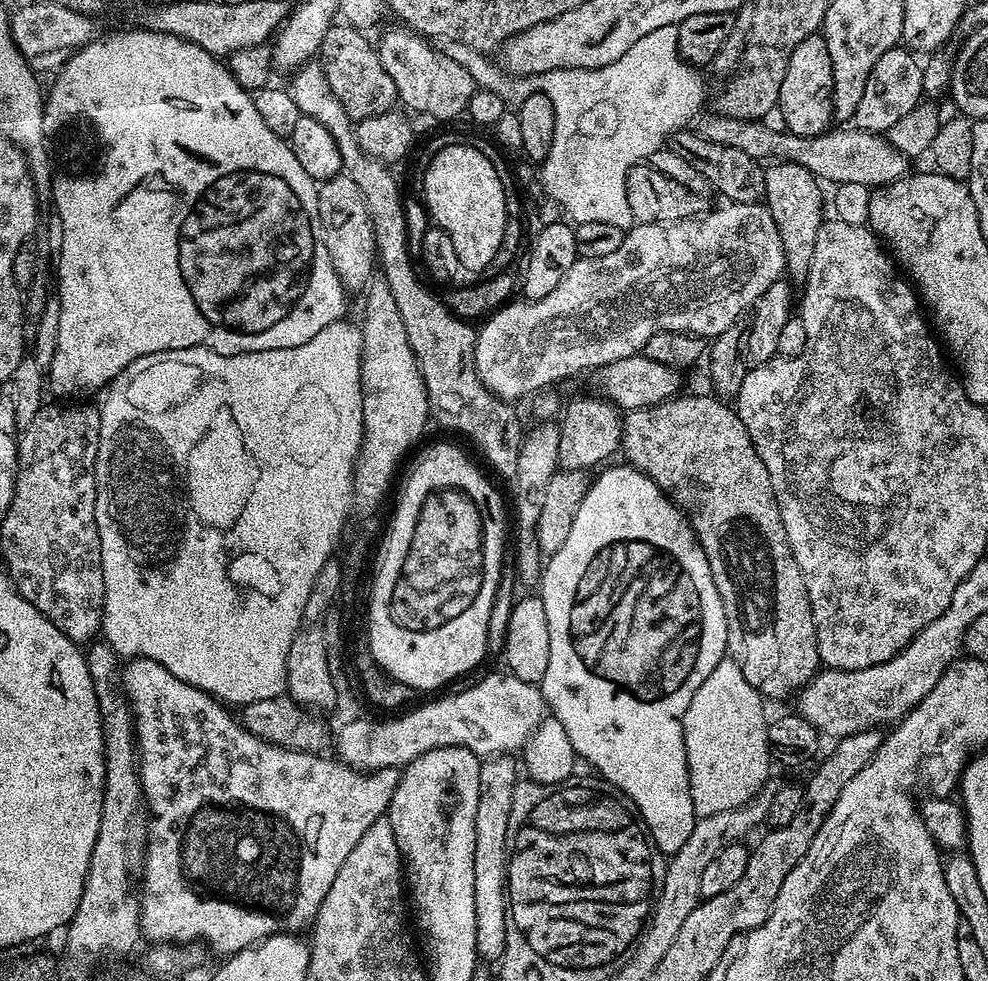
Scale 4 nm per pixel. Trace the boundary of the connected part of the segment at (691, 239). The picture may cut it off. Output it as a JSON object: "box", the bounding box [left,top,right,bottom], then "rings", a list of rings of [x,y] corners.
{"box":[475,202,785,402],"rings":[[[731,202],[721,203],[721,208],[716,208],[713,212],[705,211],[688,217],[686,220],[678,220],[675,224],[636,224],[627,229],[622,238],[622,246],[618,250],[613,250],[606,254],[606,258],[594,258],[593,260],[581,260],[577,258],[574,266],[566,270],[566,278],[546,294],[546,298],[529,300],[527,302],[509,302],[503,308],[492,313],[485,319],[485,324],[479,327],[475,342],[475,362],[476,373],[484,385],[489,388],[499,400],[505,402],[517,402],[523,396],[531,397],[541,390],[547,389],[547,384],[556,384],[559,380],[568,380],[571,376],[576,376],[579,372],[591,373],[597,368],[606,366],[610,362],[618,362],[618,358],[630,358],[643,353],[646,342],[654,334],[663,332],[689,332],[692,336],[701,338],[715,338],[720,336],[730,326],[741,323],[740,315],[747,313],[770,290],[774,281],[781,279],[785,275],[784,251],[782,250],[782,238],[778,238],[778,226],[774,226],[774,218],[770,218],[768,205],[763,202],[755,204],[733,204]]]}

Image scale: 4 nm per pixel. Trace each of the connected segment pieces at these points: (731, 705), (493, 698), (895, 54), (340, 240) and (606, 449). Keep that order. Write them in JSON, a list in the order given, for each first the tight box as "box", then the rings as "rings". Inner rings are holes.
[{"box":[684,658,774,817],"rings":[[[725,658],[710,670],[706,682],[698,686],[694,698],[684,715],[684,741],[686,762],[690,778],[690,798],[694,798],[697,817],[718,814],[718,810],[734,810],[750,798],[754,798],[765,787],[768,767],[773,767],[774,757],[768,747],[769,717],[764,717],[765,697],[758,689],[746,682],[746,674],[731,658]]]},{"box":[335,670,546,774],"rings":[[[507,670],[499,671],[482,677],[477,684],[472,684],[461,692],[452,692],[441,700],[432,700],[421,708],[413,707],[408,710],[413,712],[405,711],[400,714],[405,716],[400,716],[397,720],[380,720],[377,724],[372,720],[352,720],[349,724],[342,725],[336,736],[335,755],[348,767],[367,774],[375,772],[377,768],[403,769],[414,758],[442,746],[462,746],[481,758],[519,753],[536,727],[546,719],[544,694],[537,685],[522,682],[522,678],[514,678]]]},{"box":[854,46,924,134],"rings":[[[897,46],[886,50],[886,54],[882,54],[882,58],[874,62],[874,70],[870,70],[870,78],[866,78],[866,91],[862,93],[862,99],[858,102],[858,110],[854,117],[856,128],[886,134],[898,122],[902,122],[902,118],[906,118],[910,110],[914,110],[917,104],[921,103],[924,96],[924,69],[921,61],[915,59],[919,60],[907,47]]]},{"box":[317,174,378,293],"rings":[[[341,174],[323,181],[317,187],[318,214],[322,222],[322,242],[326,242],[326,254],[334,266],[334,274],[349,293],[363,293],[378,268],[376,259],[376,235],[366,210],[366,198],[358,190],[358,182],[347,174]],[[372,271],[374,273],[372,273]]]},{"box":[558,395,624,470],"rings":[[[599,395],[580,396],[567,402],[558,427],[559,467],[564,470],[588,470],[591,464],[603,465],[612,455],[619,453],[624,439],[624,426],[621,409]],[[568,408],[568,409],[567,409]]]}]

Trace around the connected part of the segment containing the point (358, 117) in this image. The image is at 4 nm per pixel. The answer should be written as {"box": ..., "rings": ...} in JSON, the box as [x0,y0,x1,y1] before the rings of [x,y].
{"box":[318,22,398,122],"rings":[[[343,22],[333,23],[326,30],[326,38],[322,38],[318,62],[324,68],[326,82],[330,82],[330,90],[334,90],[334,98],[342,104],[342,110],[354,122],[374,118],[376,114],[386,114],[397,107],[398,97],[394,81],[386,74],[386,66],[382,66],[380,53],[367,40],[361,29],[353,28]]]}

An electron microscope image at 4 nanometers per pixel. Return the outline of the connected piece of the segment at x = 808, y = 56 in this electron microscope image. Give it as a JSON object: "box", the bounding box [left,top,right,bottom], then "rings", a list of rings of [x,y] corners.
{"box":[778,35,834,136],"rings":[[[823,35],[802,38],[790,54],[790,66],[786,66],[786,78],[782,78],[782,90],[778,113],[784,119],[783,127],[796,136],[820,136],[833,127],[832,91],[834,70],[830,66],[830,50],[826,50]]]}

